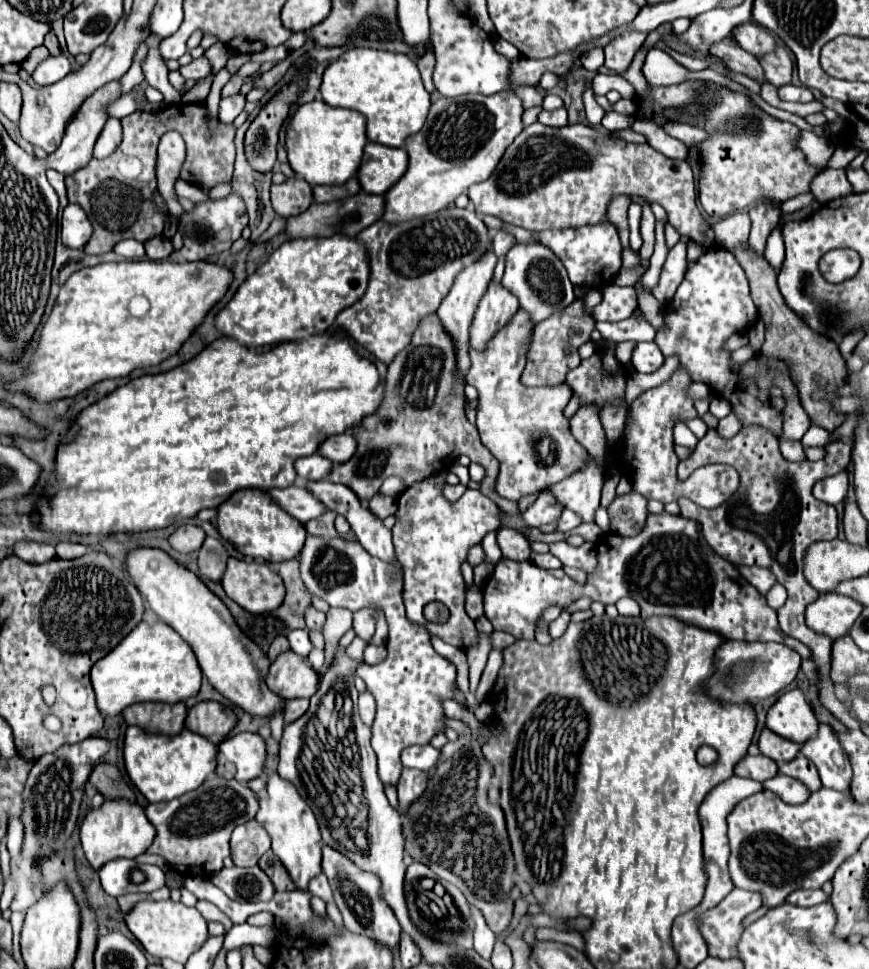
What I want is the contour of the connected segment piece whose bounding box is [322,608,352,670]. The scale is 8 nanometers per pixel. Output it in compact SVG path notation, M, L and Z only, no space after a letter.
M330 608L326 614L326 624L324 624L325 654L326 660L322 670L326 670L334 658L340 636L352 628L352 612L344 608Z

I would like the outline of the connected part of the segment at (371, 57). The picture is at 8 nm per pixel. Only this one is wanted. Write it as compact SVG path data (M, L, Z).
M346 50L324 70L320 94L330 106L364 114L368 140L394 148L400 148L410 134L416 134L424 126L430 108L430 94L422 86L416 62L406 54L386 50Z

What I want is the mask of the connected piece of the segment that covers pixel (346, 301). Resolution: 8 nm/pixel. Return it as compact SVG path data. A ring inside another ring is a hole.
M336 234L336 238L294 238L248 276L216 316L216 326L246 346L302 340L328 330L340 310L352 306L364 294L368 276L368 254L356 238L344 238L344 234Z

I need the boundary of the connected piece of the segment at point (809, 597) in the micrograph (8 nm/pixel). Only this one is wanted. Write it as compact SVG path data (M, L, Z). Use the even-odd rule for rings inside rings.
M744 426L732 438L722 438L716 430L708 430L706 436L698 442L692 456L678 464L678 478L685 480L696 468L716 462L730 464L736 468L736 472L740 474L738 490L722 506L710 510L700 508L688 498L678 498L680 514L684 518L696 520L702 526L706 542L716 550L716 554L720 554L728 562L744 566L762 566L776 576L776 582L782 584L788 592L786 604L778 608L782 632L804 642L812 650L814 662L820 668L820 672L828 672L832 640L822 634L816 634L804 622L804 610L810 602L818 598L818 592L806 582L802 574L802 560L806 548L812 542L834 540L838 534L834 506L816 500L812 494L812 486L818 480L832 476L850 464L850 446L842 440L836 440L826 446L826 456L822 460L790 462L780 454L776 436L772 436L772 432L764 426Z

